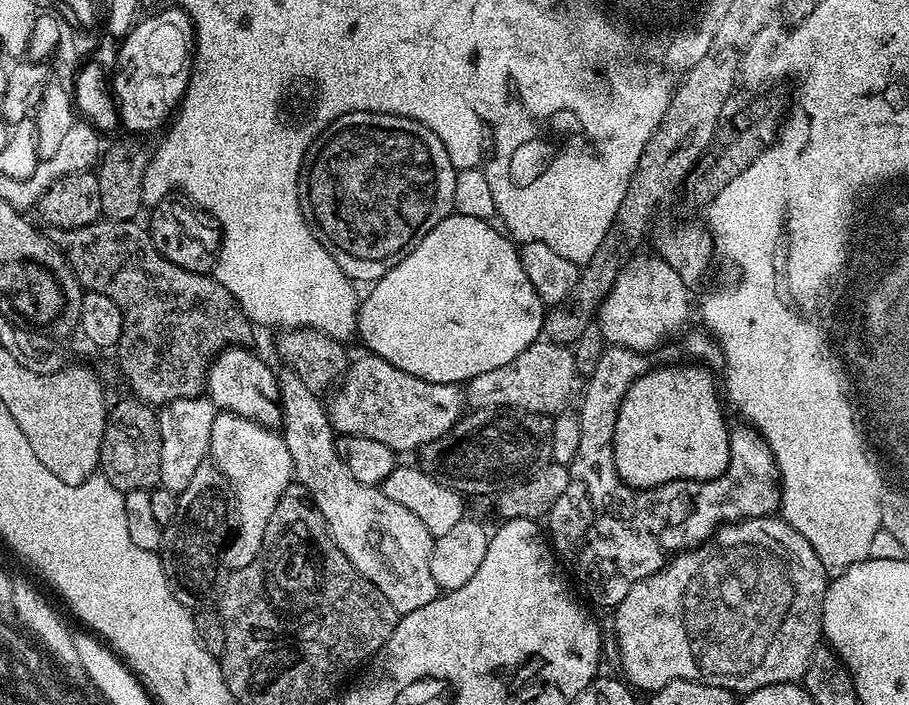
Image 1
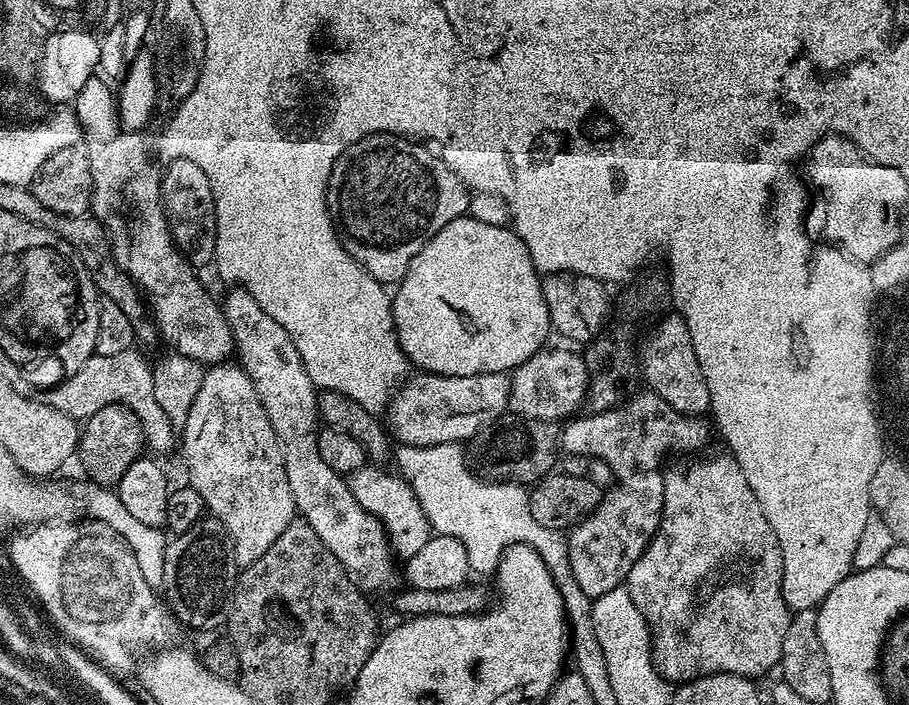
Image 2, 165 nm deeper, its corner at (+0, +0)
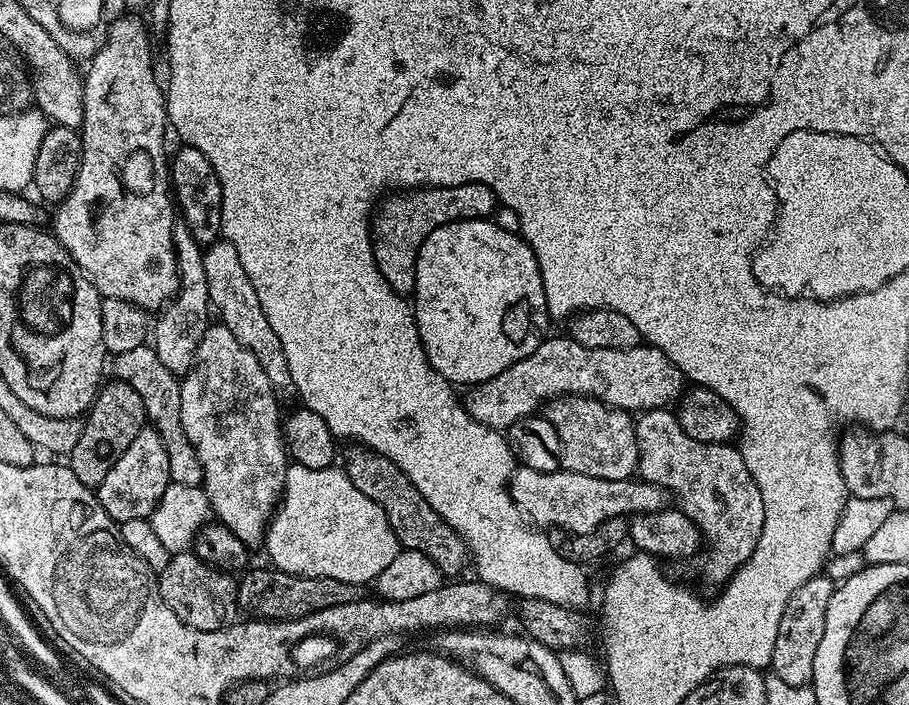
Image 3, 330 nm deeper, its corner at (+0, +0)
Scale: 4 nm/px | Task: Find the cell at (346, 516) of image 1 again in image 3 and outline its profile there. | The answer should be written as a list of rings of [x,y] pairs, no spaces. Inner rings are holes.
[[[223,238],[215,244],[204,248],[204,265],[206,266],[206,282],[210,286],[212,308],[218,315],[219,323],[224,324],[244,346],[258,358],[262,370],[266,370],[266,378],[270,378],[272,387],[277,393],[284,394],[292,388],[290,370],[286,366],[286,354],[282,350],[282,342],[278,334],[274,334],[274,326],[266,322],[266,314],[262,310],[262,302],[258,302],[258,293],[254,290],[254,282],[250,282],[250,274],[246,274],[246,266],[242,266],[242,258],[238,258],[238,250],[230,241]]]

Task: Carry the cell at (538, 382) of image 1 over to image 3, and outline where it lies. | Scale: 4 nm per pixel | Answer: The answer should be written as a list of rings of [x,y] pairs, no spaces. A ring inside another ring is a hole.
[[[561,396],[542,408],[543,419],[558,430],[564,452],[560,462],[565,472],[590,474],[590,478],[627,480],[640,467],[640,446],[633,417],[589,396]]]

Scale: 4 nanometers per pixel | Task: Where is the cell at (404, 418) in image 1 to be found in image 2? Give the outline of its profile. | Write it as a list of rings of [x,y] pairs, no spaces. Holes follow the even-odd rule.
[[[487,372],[473,376],[433,376],[431,374],[416,374],[416,377],[414,376],[405,379],[397,387],[386,409],[387,427],[395,439],[396,436],[400,439],[401,445],[409,444],[415,448],[425,448],[439,444],[468,442],[480,429],[497,423],[509,411],[508,399],[512,382],[505,373]]]

